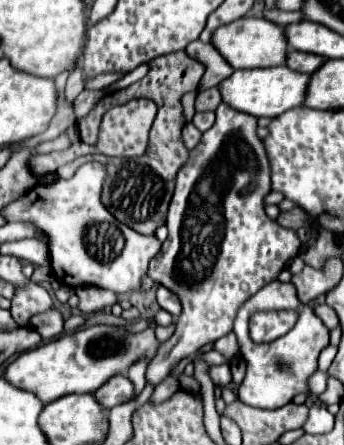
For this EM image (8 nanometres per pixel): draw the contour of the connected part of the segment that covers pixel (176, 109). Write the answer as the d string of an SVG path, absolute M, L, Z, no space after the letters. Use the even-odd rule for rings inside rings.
M183 50L159 56L159 58L151 60L151 70L143 80L135 82L133 86L129 86L125 90L107 94L89 112L89 116L82 118L81 122L77 124L80 139L85 144L95 144L103 114L109 108L125 104L125 102L135 100L135 98L151 98L159 106L157 118L155 118L151 132L149 132L149 154L143 154L139 158L121 158L121 166L119 166L119 158L101 158L101 156L91 158L91 160L109 160L105 164L107 166L107 180L103 184L103 194L101 194L105 208L115 208L109 212L119 222L127 224L129 228L133 228L139 234L153 236L155 230L161 224L165 224L167 206L171 202L173 188L175 188L175 176L187 160L187 148L183 148L183 140L181 140L181 128L185 124L181 98L187 92L193 92L199 88L199 80L203 78L203 74L205 74L205 66L199 60L189 58ZM119 176L121 176L121 184L119 184Z

